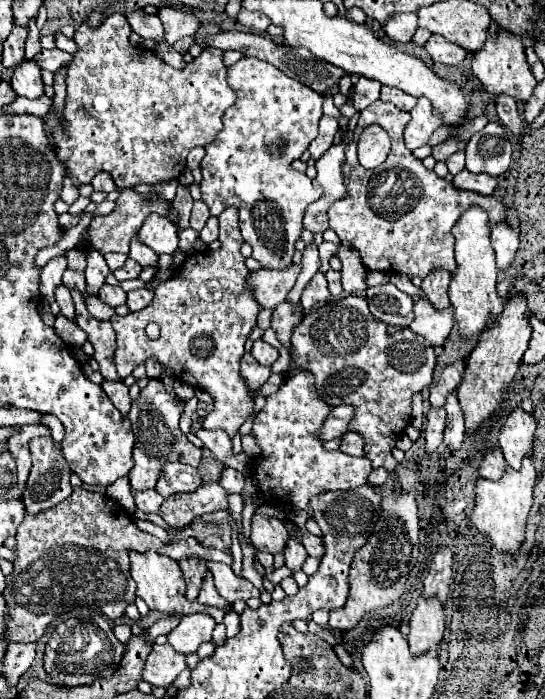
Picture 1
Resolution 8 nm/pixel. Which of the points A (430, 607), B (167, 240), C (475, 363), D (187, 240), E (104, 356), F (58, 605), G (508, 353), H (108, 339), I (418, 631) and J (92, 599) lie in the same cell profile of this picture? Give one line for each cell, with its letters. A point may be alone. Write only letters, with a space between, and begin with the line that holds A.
A I
B
C G
D
E H
F J

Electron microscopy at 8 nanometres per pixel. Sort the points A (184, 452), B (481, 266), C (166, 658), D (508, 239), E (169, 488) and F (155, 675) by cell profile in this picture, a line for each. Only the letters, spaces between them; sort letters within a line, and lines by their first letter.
A
B
C F
D
E

